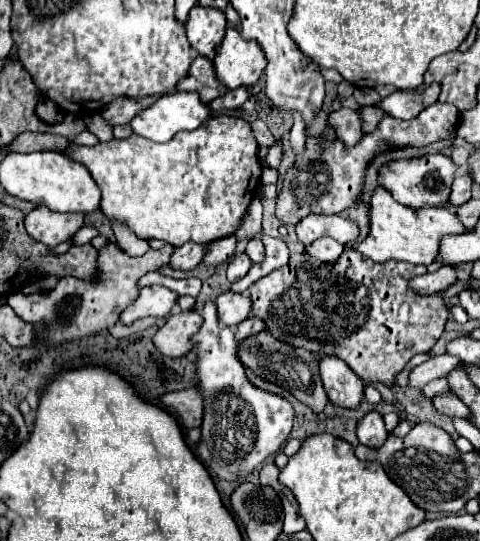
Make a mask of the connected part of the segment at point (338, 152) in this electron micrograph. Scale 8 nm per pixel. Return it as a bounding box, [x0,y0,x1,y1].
[276,101,458,225]

